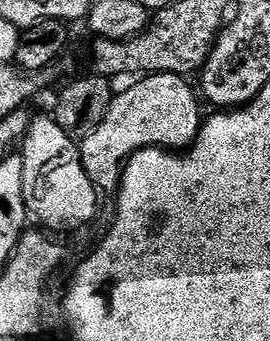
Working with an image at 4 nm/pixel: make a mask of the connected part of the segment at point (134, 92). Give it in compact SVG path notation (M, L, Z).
M158 73L137 78L124 92L113 94L110 109L98 129L79 140L80 160L97 192L115 192L120 186L122 168L135 151L147 147L187 149L200 132L201 96L187 78L174 73Z

